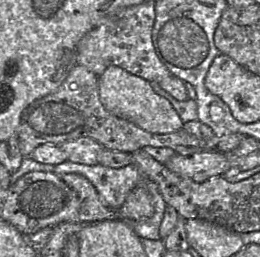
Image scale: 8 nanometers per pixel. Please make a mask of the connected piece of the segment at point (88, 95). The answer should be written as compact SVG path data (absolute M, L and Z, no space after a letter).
M77 64L54 92L35 100L23 111L17 128L18 147L23 157L32 154L34 149L41 144L61 145L66 141L81 137L92 138L103 148L114 151L133 153L152 146L171 148L180 155L192 155L199 152L226 153L235 149L244 138L240 133L233 133L200 139L183 129L169 134L146 132L104 108L99 97L98 77L85 66Z

